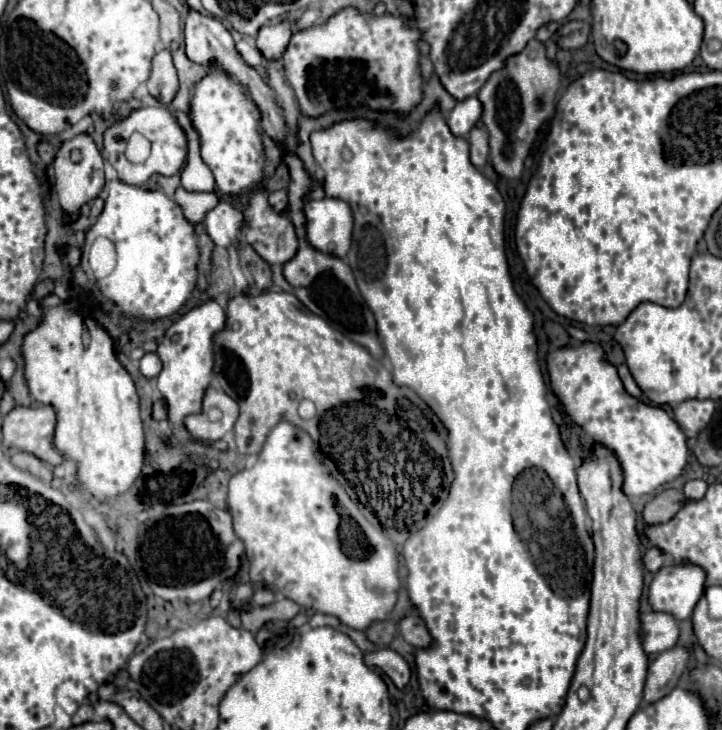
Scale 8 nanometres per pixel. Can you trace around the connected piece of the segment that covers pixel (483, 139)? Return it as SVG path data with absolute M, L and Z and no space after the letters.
M472 128L472 132L468 132L468 144L472 164L482 168L488 160L488 132L484 128Z

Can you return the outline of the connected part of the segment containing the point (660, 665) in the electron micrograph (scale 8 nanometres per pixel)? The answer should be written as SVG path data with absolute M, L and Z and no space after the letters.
M674 646L660 652L648 666L644 702L656 702L660 696L666 696L680 680L682 672L688 668L690 652L684 646Z

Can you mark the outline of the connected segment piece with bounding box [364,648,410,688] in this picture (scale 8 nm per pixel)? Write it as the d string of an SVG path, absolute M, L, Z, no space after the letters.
M378 648L374 652L366 652L364 662L368 666L380 668L394 682L396 688L404 688L410 680L410 668L408 668L406 660L390 648Z

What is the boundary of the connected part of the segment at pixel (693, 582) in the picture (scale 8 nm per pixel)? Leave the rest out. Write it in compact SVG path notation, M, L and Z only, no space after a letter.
M668 564L660 568L650 584L650 606L658 612L668 612L676 620L692 616L692 610L706 590L706 572L692 564Z

